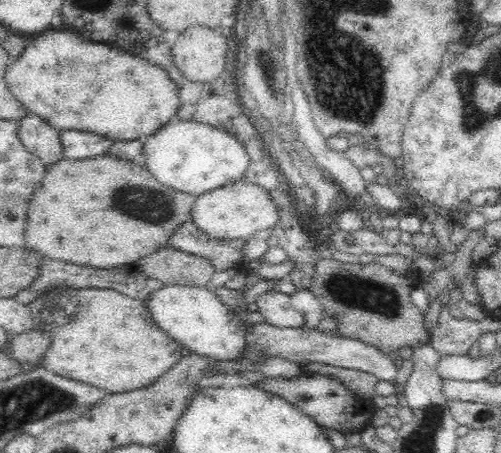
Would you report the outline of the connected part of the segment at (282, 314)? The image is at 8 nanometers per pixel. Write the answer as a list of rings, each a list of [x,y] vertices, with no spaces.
[[[269,290],[261,293],[255,301],[260,316],[274,327],[292,328],[304,325],[304,314],[290,306],[290,295]]]

